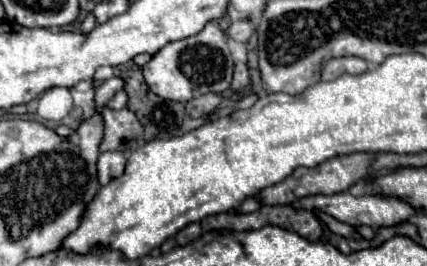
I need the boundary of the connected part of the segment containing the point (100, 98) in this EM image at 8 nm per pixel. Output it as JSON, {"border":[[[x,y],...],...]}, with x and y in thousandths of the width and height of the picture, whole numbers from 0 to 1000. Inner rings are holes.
{"border":[[[258,289],[248,297],[230,335],[225,335],[225,395],[244,402],[253,387],[253,372],[267,365],[267,350],[286,342],[295,320],[295,305],[286,289]]]}

